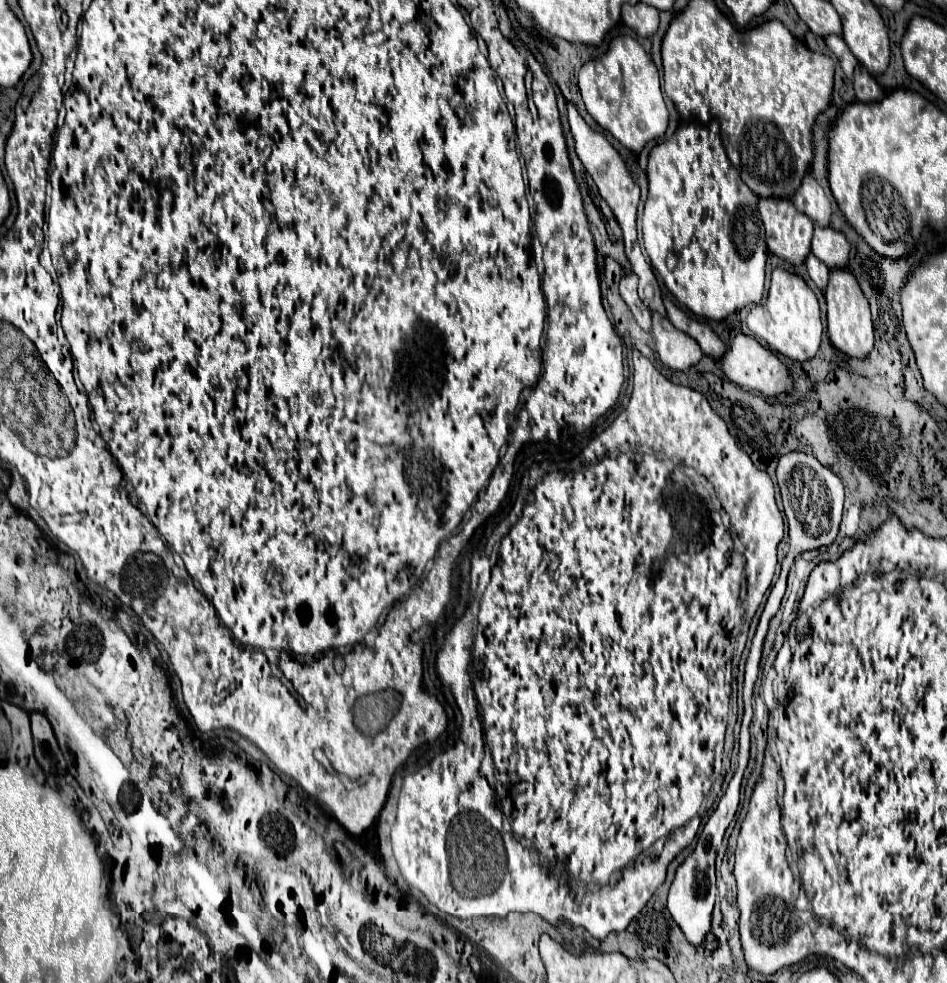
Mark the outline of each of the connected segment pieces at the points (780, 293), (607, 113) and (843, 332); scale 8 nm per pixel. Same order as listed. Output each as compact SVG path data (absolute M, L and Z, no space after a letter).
M774 269L770 279L770 291L764 305L752 307L746 315L746 325L750 333L762 341L768 349L790 357L792 361L808 361L816 355L822 337L820 305L812 289L804 283L802 277L788 273L784 269Z
M628 35L616 37L610 43L610 49L602 57L584 63L582 69L580 69L580 73L578 73L578 89L580 89L584 107L592 115L592 119L600 127L604 127L608 133L612 133L630 151L640 153L642 147L648 141L652 141L656 137L662 137L666 133L666 127L668 127L668 109L666 109L664 95L662 95L662 89L660 89L658 69L654 67L652 59L646 55L646 51L642 49L642 45L636 39L632 39Z
M846 269L830 271L830 281L828 281L828 287L824 291L824 297L826 297L826 305L828 305L828 337L830 337L830 343L848 357L864 359L874 347L874 327L872 327L868 301L862 295L854 275L850 275Z

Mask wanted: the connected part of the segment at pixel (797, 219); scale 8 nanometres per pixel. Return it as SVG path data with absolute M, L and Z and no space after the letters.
M760 199L758 209L766 229L768 249L792 265L802 265L810 253L810 239L814 231L812 219L796 211L788 199Z

